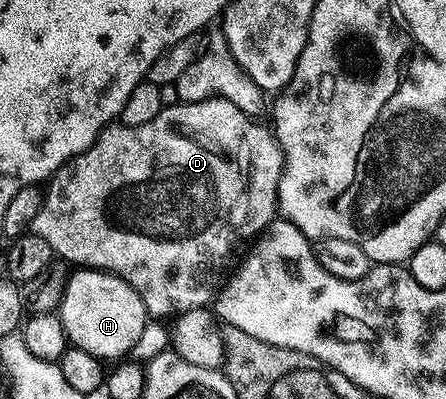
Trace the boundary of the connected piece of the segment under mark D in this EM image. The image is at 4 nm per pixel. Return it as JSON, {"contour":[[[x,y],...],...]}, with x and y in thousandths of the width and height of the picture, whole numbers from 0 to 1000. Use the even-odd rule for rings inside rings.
{"contour":[[[475,243],[462,253],[419,253],[413,258],[399,258],[388,266],[363,268],[357,278],[357,288],[348,288],[348,298],[339,298],[339,308],[312,308],[312,318],[294,318],[291,313],[274,313],[269,308],[256,308],[251,313],[238,313],[235,326],[209,351],[204,368],[195,368],[186,376],[175,393],[164,393],[159,401],[148,404],[105,456],[105,471],[99,476],[101,496],[92,511],[92,541],[87,546],[87,581],[96,599],[105,599],[105,612],[114,617],[114,629],[130,647],[137,644],[146,654],[157,654],[164,669],[188,669],[195,674],[231,674],[238,684],[253,684],[262,694],[274,694],[283,709],[312,739],[312,749],[321,749],[325,762],[325,782],[336,797],[343,799],[372,799],[370,794],[386,797],[401,784],[417,784],[430,774],[462,772],[480,752],[482,737],[489,732],[491,717],[498,712],[500,692],[496,694],[496,672],[504,664],[504,652],[513,644],[513,632],[529,619],[538,604],[556,607],[561,599],[574,596],[581,586],[596,574],[596,569],[614,554],[623,541],[626,526],[621,519],[621,469],[626,464],[626,439],[630,436],[630,373],[621,366],[619,341],[601,321],[594,321],[576,306],[561,286],[547,283],[536,268],[527,268],[527,258],[518,258],[509,248],[498,243]],[[554,348],[585,348],[581,368],[567,368],[567,378],[558,373],[558,358]]]}

